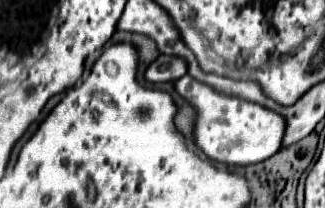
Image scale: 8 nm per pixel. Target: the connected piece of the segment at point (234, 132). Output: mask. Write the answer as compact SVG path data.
M188 74L176 82L176 90L198 110L194 136L196 136L196 144L210 160L248 166L248 164L262 162L280 150L286 122L276 112L260 104L246 102L242 98L218 92L212 86L198 82Z

